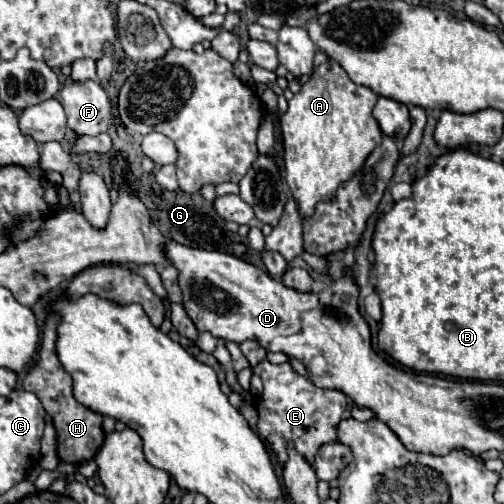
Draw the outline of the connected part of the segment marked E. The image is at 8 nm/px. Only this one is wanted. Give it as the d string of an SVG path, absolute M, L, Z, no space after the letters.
M265 360L257 364L253 372L261 376L263 388L265 388L259 400L259 408L257 408L259 436L271 442L281 464L287 460L285 446L291 440L295 442L297 452L303 454L307 462L313 462L313 456L321 444L337 440L337 424L347 406L347 396L341 390L329 390L329 388L315 386L309 378L295 374L289 362L281 366L273 366L271 362Z

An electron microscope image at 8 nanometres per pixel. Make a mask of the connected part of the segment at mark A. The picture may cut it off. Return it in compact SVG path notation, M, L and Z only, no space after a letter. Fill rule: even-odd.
M327 60L289 100L289 110L281 116L285 178L301 216L311 216L317 202L331 200L339 184L349 180L381 142L383 132L371 116L377 98L369 88L355 86L335 60Z

